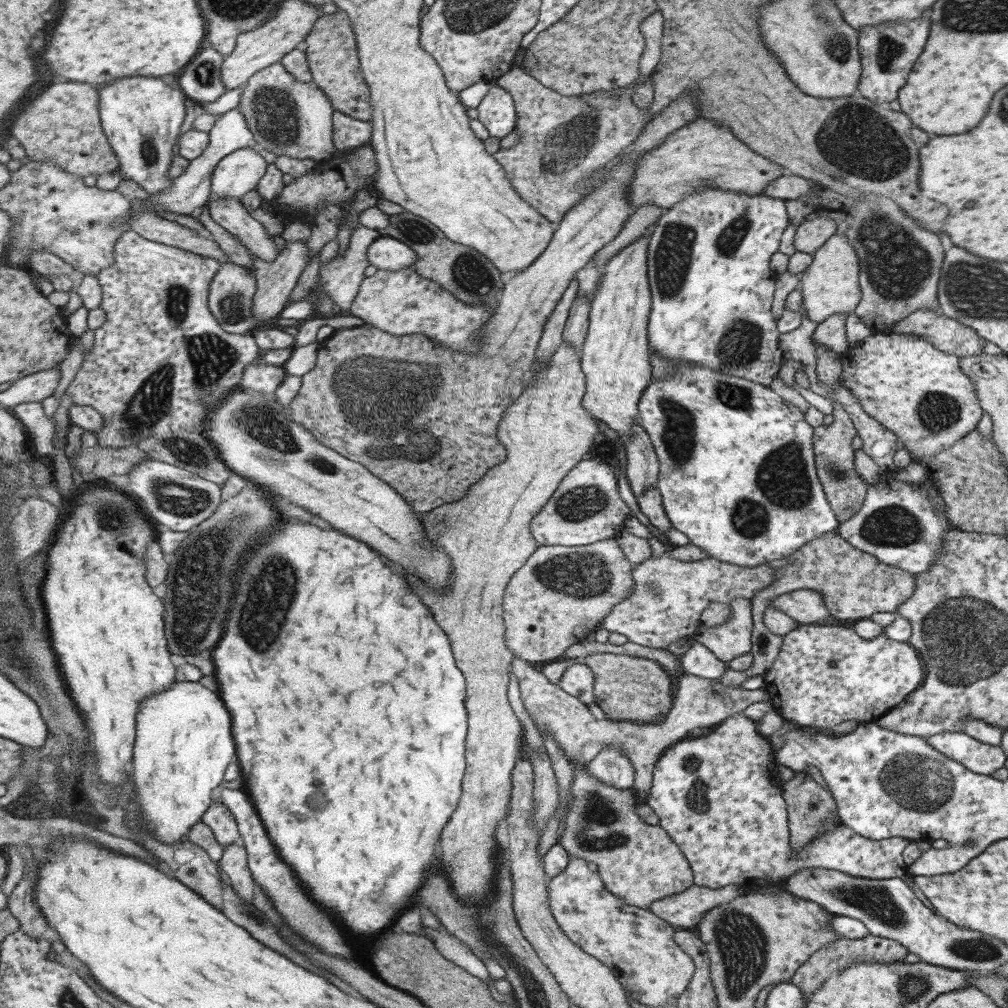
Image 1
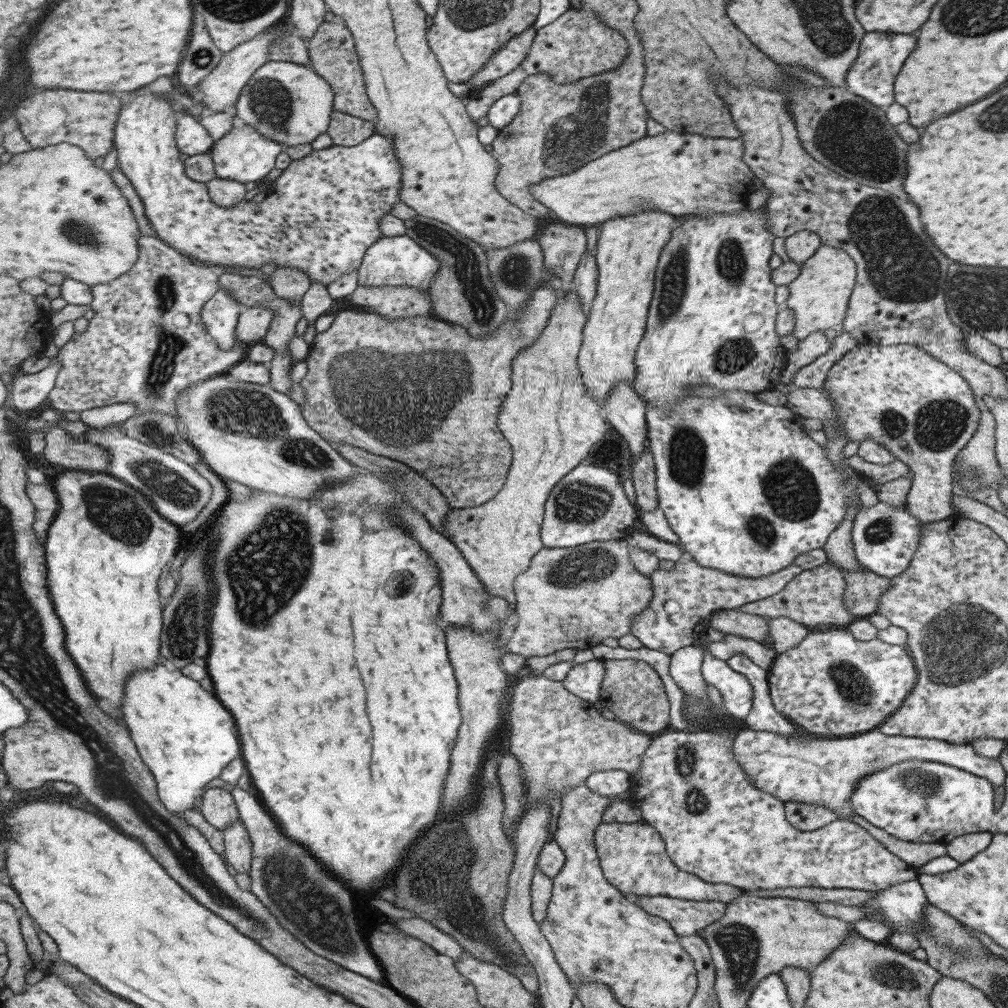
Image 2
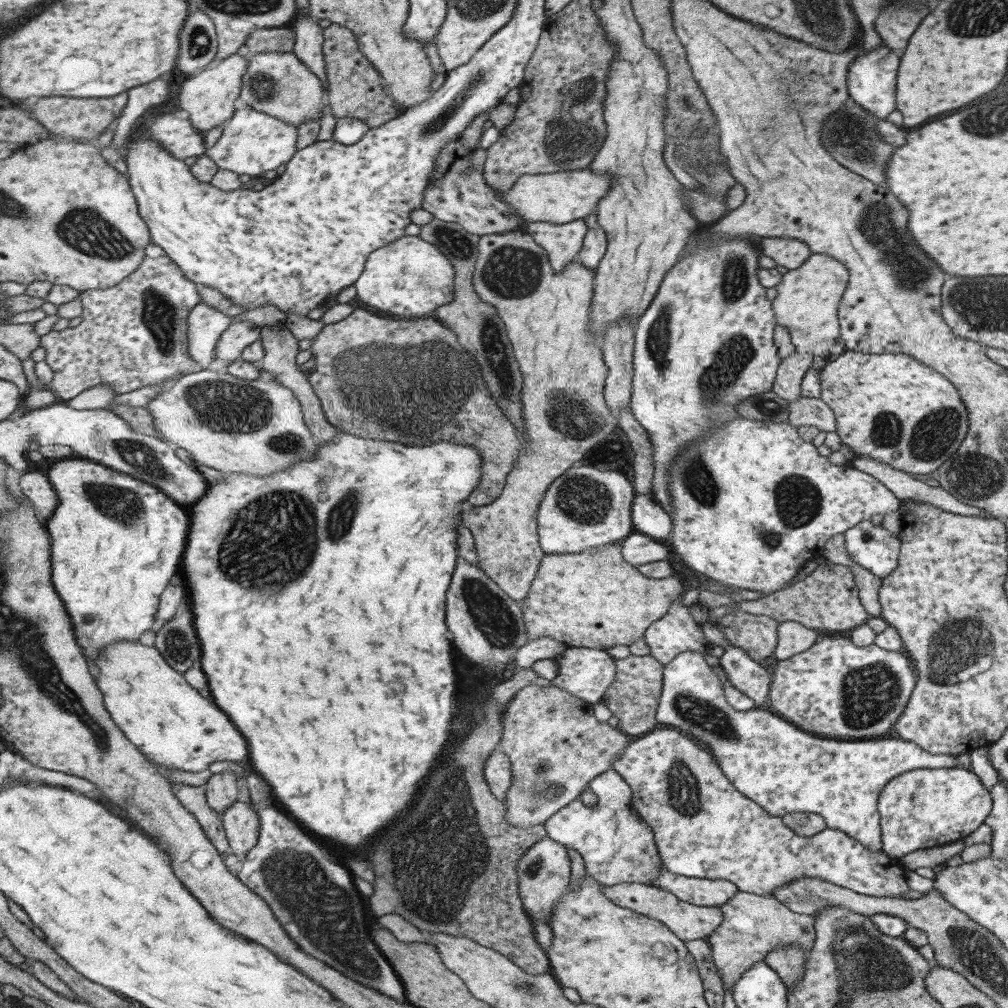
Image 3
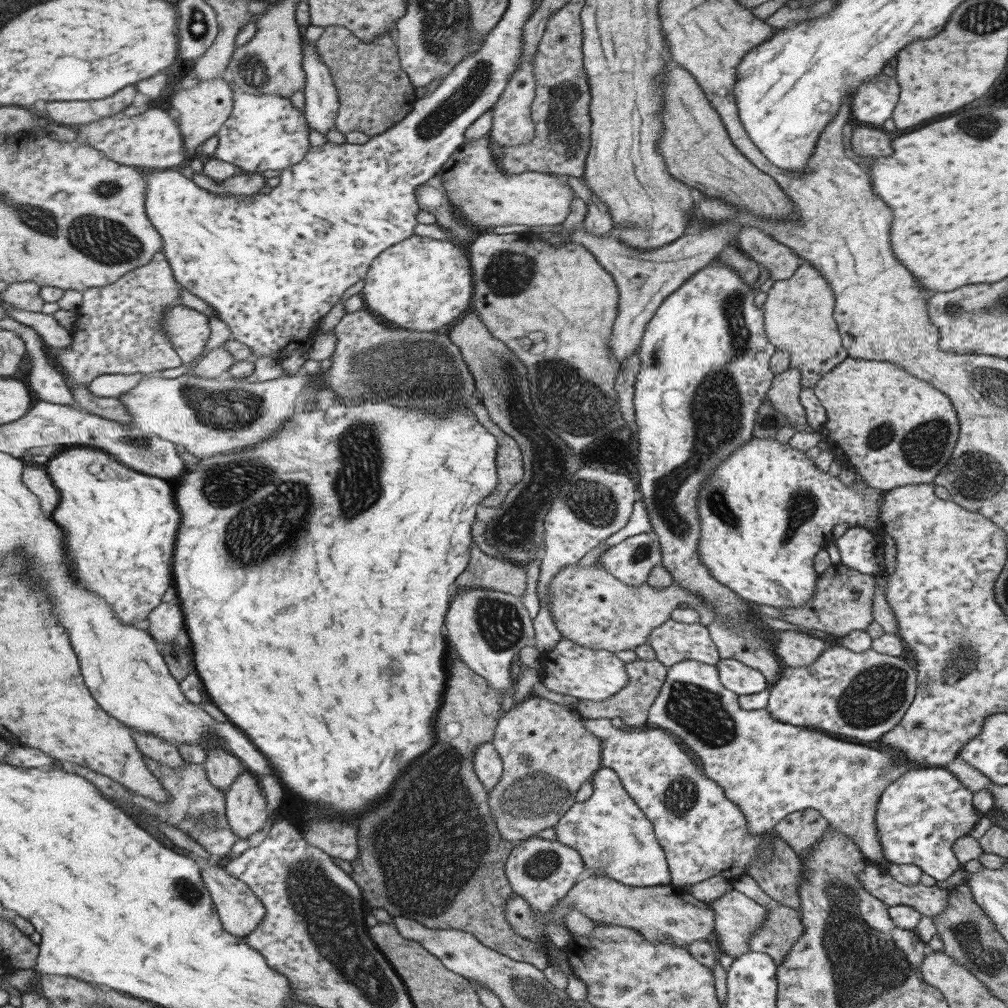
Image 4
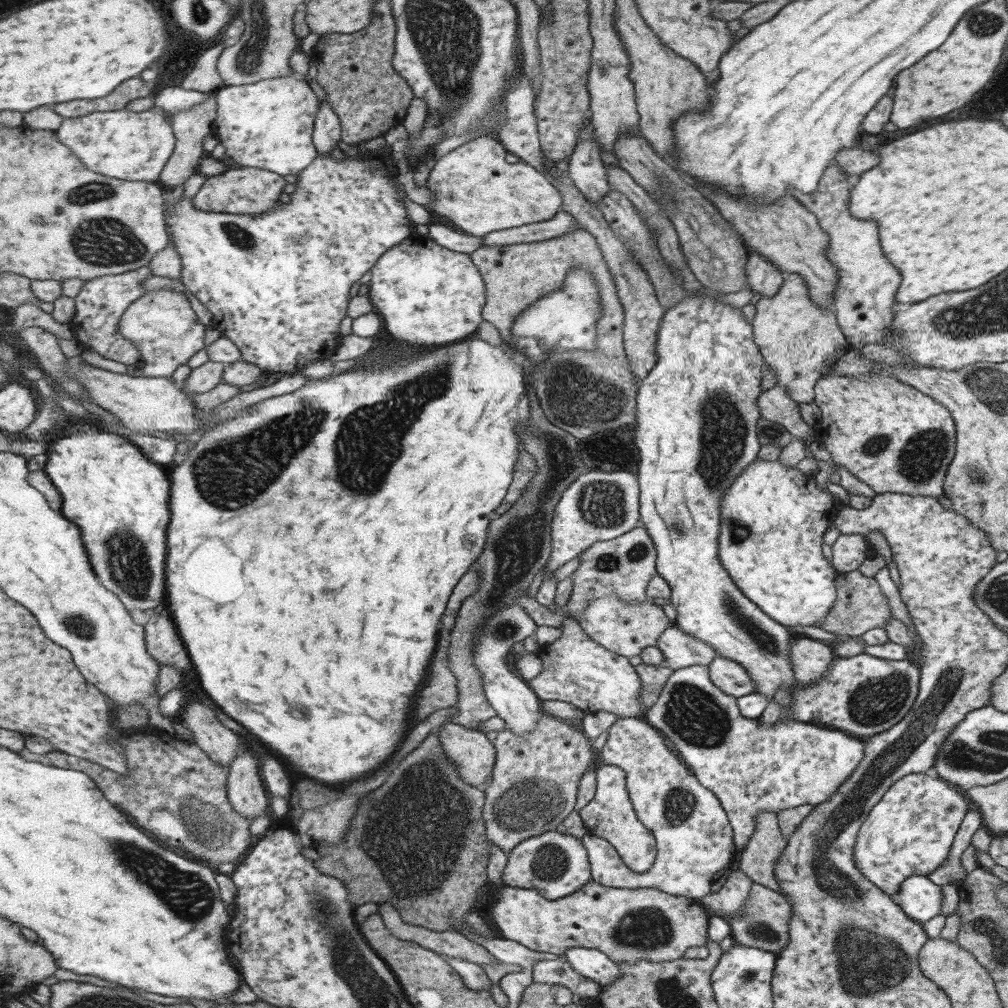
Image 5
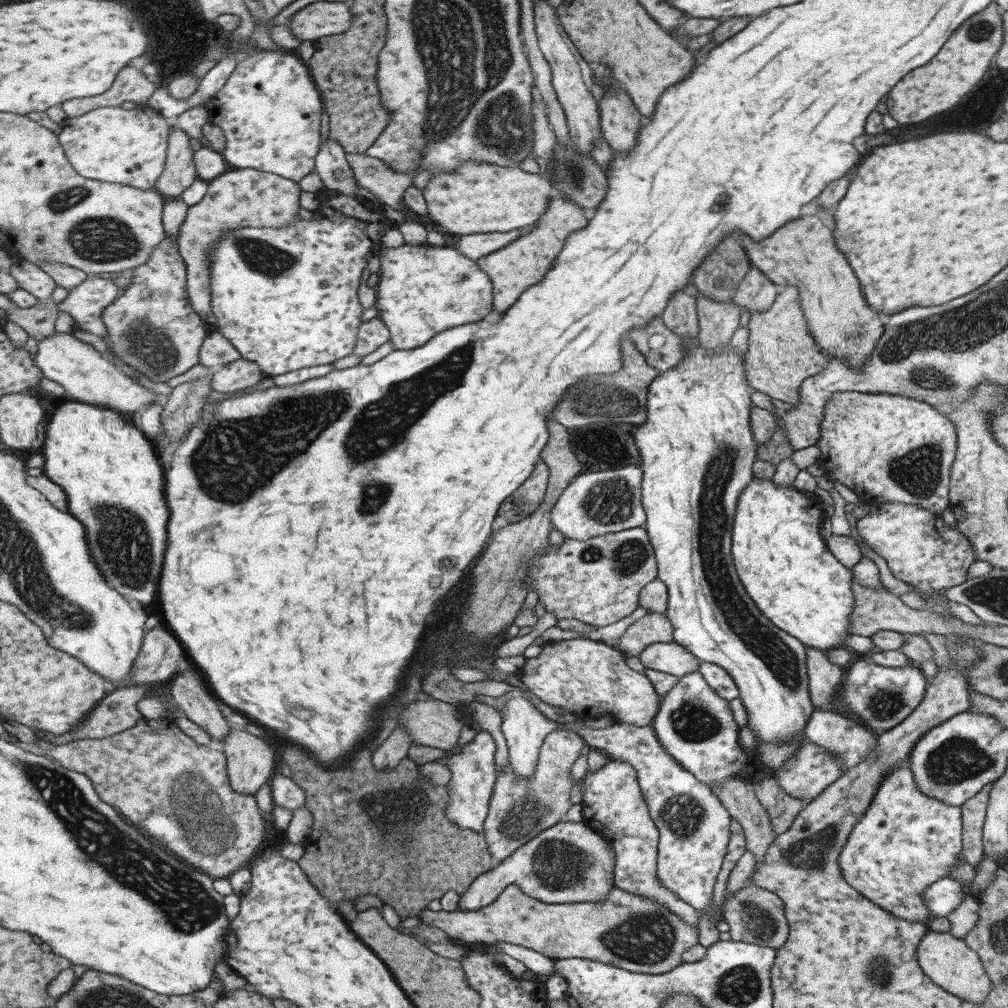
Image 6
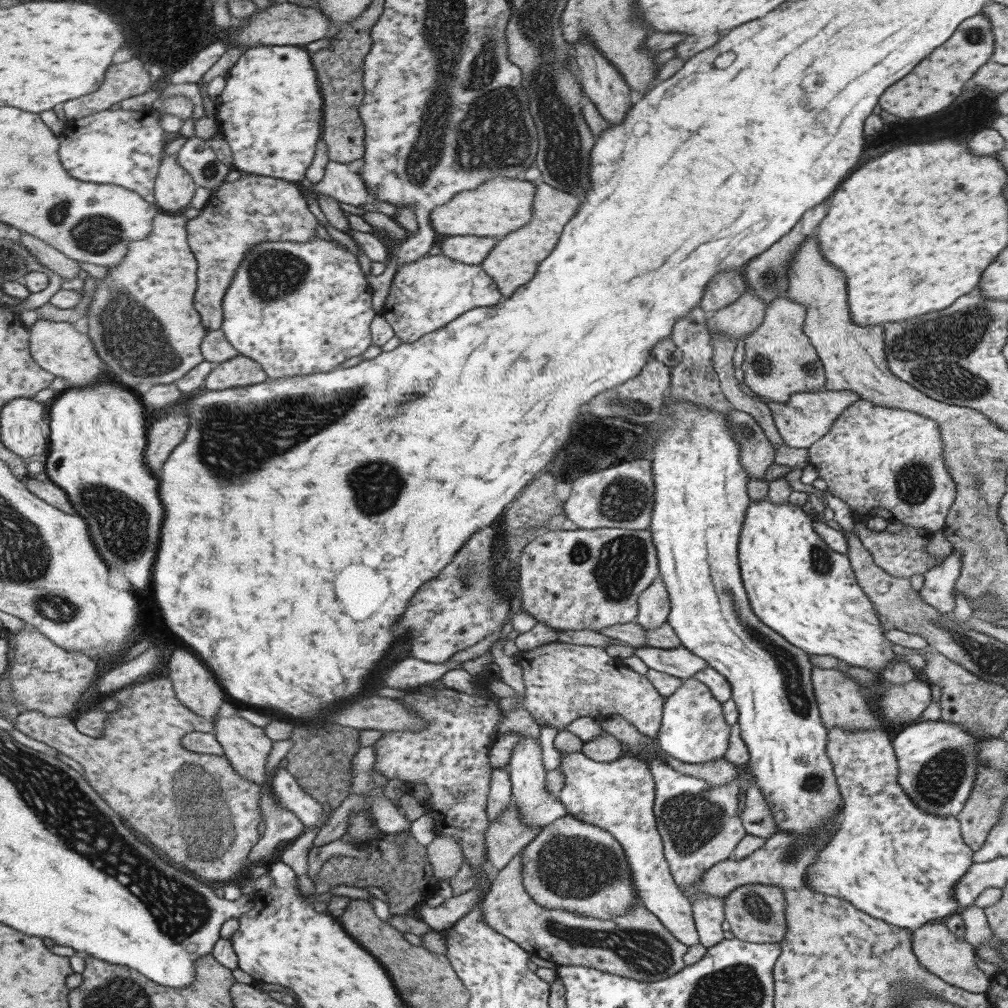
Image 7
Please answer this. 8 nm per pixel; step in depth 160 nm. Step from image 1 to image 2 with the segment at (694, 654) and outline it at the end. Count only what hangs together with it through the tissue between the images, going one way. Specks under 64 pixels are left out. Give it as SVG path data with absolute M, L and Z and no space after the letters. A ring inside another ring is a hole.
M697 644L702 650L703 658L700 666L700 673L706 684L712 684L721 695L726 712L735 718L745 718L752 703L751 685L742 674L735 672L732 668L727 666L727 663L722 660L713 658L707 651L703 644Z

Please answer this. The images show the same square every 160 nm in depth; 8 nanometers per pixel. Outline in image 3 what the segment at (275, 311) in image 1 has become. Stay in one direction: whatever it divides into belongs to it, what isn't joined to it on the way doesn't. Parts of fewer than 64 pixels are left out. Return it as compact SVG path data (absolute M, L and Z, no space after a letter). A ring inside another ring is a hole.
M233 323L218 342L216 358L234 363L243 351L261 338L261 326L254 323Z

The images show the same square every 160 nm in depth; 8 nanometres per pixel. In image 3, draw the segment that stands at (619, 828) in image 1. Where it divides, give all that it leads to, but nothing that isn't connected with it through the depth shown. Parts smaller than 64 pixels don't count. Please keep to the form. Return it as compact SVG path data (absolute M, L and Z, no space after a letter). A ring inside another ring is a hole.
M662 864L651 885L674 894L679 900L695 906L721 906L735 894L736 886L728 880L689 878L671 874Z

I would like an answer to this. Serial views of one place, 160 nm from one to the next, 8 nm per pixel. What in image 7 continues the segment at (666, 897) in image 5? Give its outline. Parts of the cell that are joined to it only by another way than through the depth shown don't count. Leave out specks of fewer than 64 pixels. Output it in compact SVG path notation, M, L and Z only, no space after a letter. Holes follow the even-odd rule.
M519 853L505 869L496 872L495 880L486 896L483 905L484 921L487 921L495 930L518 942L532 955L539 956L543 960L549 960L555 965L589 966L603 973L635 979L638 982L663 980L671 977L684 967L683 955L687 946L671 936L671 933L660 923L660 920L639 903L634 904L625 914L607 920L599 920L566 910L549 911L548 908L539 906L524 886L522 853Z

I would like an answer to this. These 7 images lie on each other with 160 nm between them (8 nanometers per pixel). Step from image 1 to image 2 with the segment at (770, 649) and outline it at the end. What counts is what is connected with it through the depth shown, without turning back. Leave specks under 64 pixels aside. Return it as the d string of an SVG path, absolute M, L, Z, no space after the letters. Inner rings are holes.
M825 556L825 559L825 564L837 568L839 574L844 576L846 582L842 594L844 607L857 618L875 614L879 595L887 590L890 578L877 576L861 566L857 571L847 572L833 561L829 561L829 557Z

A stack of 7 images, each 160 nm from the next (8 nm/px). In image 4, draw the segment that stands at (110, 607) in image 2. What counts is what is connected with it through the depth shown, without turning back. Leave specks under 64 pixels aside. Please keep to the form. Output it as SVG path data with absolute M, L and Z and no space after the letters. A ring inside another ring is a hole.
M70 447L58 451L45 464L47 471L50 474L50 479L55 483L59 489L60 504L52 519L61 526L61 530L65 532L67 558L71 562L71 572L74 577L83 583L86 588L103 595L107 602L112 604L118 617L127 623L127 626L133 626L139 620L149 618L151 612L155 610L163 602L165 592L174 586L174 560L175 560L175 542L178 540L179 528L183 522L183 516L179 511L179 506L175 497L175 485L171 484L167 479L156 477L155 475L145 474L141 471L128 467L119 459L116 459L107 451L96 449L95 447Z

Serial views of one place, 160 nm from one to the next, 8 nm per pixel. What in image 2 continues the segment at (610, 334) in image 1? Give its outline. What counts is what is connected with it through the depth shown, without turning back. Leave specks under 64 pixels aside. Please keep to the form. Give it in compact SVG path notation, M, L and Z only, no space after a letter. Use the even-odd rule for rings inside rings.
M645 209L615 215L598 224L594 252L598 270L595 297L586 314L577 363L588 395L599 402L604 401L617 381L627 381L632 386L636 373L633 359L652 299L655 267L658 266L662 246L670 240L678 220L665 211Z

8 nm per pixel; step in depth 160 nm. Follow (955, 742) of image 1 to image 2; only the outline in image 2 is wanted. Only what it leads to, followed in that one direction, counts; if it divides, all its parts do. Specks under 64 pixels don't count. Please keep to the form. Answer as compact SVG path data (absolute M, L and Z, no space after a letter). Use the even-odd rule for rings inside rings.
M739 726L735 730L732 738L732 753L738 765L747 775L748 780L774 796L781 802L806 802L807 804L816 804L824 806L831 812L837 814L837 818L847 819L856 816L852 807L850 796L854 791L854 786L858 784L860 778L865 777L867 773L879 771L892 764L897 764L902 760L926 760L927 762L939 762L941 764L953 766L955 769L963 770L975 777L988 780L992 788L997 788L1004 784L1005 771L997 758L983 758L975 754L971 744L951 744L942 740L933 740L932 738L915 738L906 736L887 736L878 730L871 730L860 735L847 737L786 737L777 733L767 732L766 730L753 730L751 727Z

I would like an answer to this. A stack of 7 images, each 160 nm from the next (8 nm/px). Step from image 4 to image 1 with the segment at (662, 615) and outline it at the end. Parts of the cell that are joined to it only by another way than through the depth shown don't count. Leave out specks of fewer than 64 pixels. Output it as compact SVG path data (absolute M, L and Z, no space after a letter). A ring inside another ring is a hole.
M614 538L580 547L539 546L506 588L506 643L514 655L532 663L551 662L555 656L561 656L567 646L579 643L589 632L597 630L597 624L604 620L615 605L628 598L634 588L632 567Z

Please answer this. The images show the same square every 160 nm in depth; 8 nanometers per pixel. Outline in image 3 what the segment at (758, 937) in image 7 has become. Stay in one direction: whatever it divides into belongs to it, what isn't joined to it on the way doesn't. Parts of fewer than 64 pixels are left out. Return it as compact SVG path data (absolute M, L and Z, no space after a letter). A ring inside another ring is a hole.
M781 945L766 952L764 962L775 971L786 990L791 990L803 976L804 952L795 945Z

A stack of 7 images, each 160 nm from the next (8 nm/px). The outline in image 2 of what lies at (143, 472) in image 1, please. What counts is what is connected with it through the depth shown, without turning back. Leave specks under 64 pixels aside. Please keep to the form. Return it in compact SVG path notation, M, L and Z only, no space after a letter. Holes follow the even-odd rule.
M123 425L100 429L89 426L86 440L91 444L105 446L110 454L110 474L139 489L159 514L179 528L193 522L211 502L213 488L205 476L201 476L193 465L177 455L163 452L161 447L151 446L141 439L127 434Z

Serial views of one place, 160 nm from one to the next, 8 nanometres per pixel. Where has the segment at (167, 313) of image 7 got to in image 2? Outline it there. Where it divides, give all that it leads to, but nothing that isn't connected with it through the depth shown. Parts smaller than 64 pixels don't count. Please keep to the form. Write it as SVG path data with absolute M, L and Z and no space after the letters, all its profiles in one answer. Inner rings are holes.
M220 288L215 297L206 302L202 310L203 322L206 324L208 333L223 350L229 350L238 345L236 330L238 318L244 309L244 304L224 288Z

